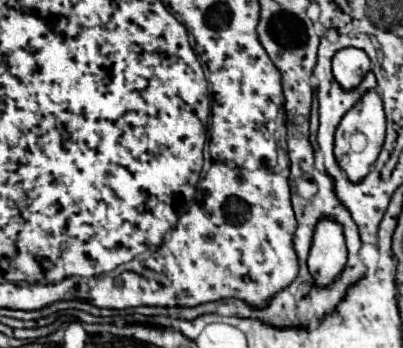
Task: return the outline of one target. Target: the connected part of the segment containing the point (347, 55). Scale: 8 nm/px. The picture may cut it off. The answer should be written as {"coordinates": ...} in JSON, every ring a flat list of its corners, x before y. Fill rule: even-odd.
{"coordinates":[[358,48,338,50,332,58,332,74,344,90,354,90,370,72,370,58]]}

